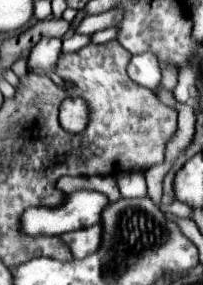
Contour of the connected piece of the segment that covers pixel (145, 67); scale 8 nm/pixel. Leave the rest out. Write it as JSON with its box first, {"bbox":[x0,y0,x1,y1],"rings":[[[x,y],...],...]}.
{"bbox":[128,51,162,89],"rings":[[[152,51],[134,55],[130,61],[130,67],[128,67],[128,75],[130,75],[130,79],[134,79],[136,83],[142,83],[144,87],[156,89],[162,79],[158,57]]]}

